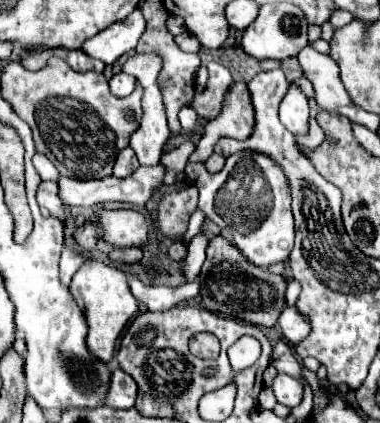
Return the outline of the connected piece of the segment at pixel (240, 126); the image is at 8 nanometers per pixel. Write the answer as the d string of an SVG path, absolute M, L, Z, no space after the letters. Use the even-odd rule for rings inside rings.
M245 82L231 84L227 102L223 102L223 114L207 122L205 134L197 144L189 162L205 162L213 154L213 146L219 138L231 136L235 140L247 140L255 128L255 110L251 104L251 94Z

